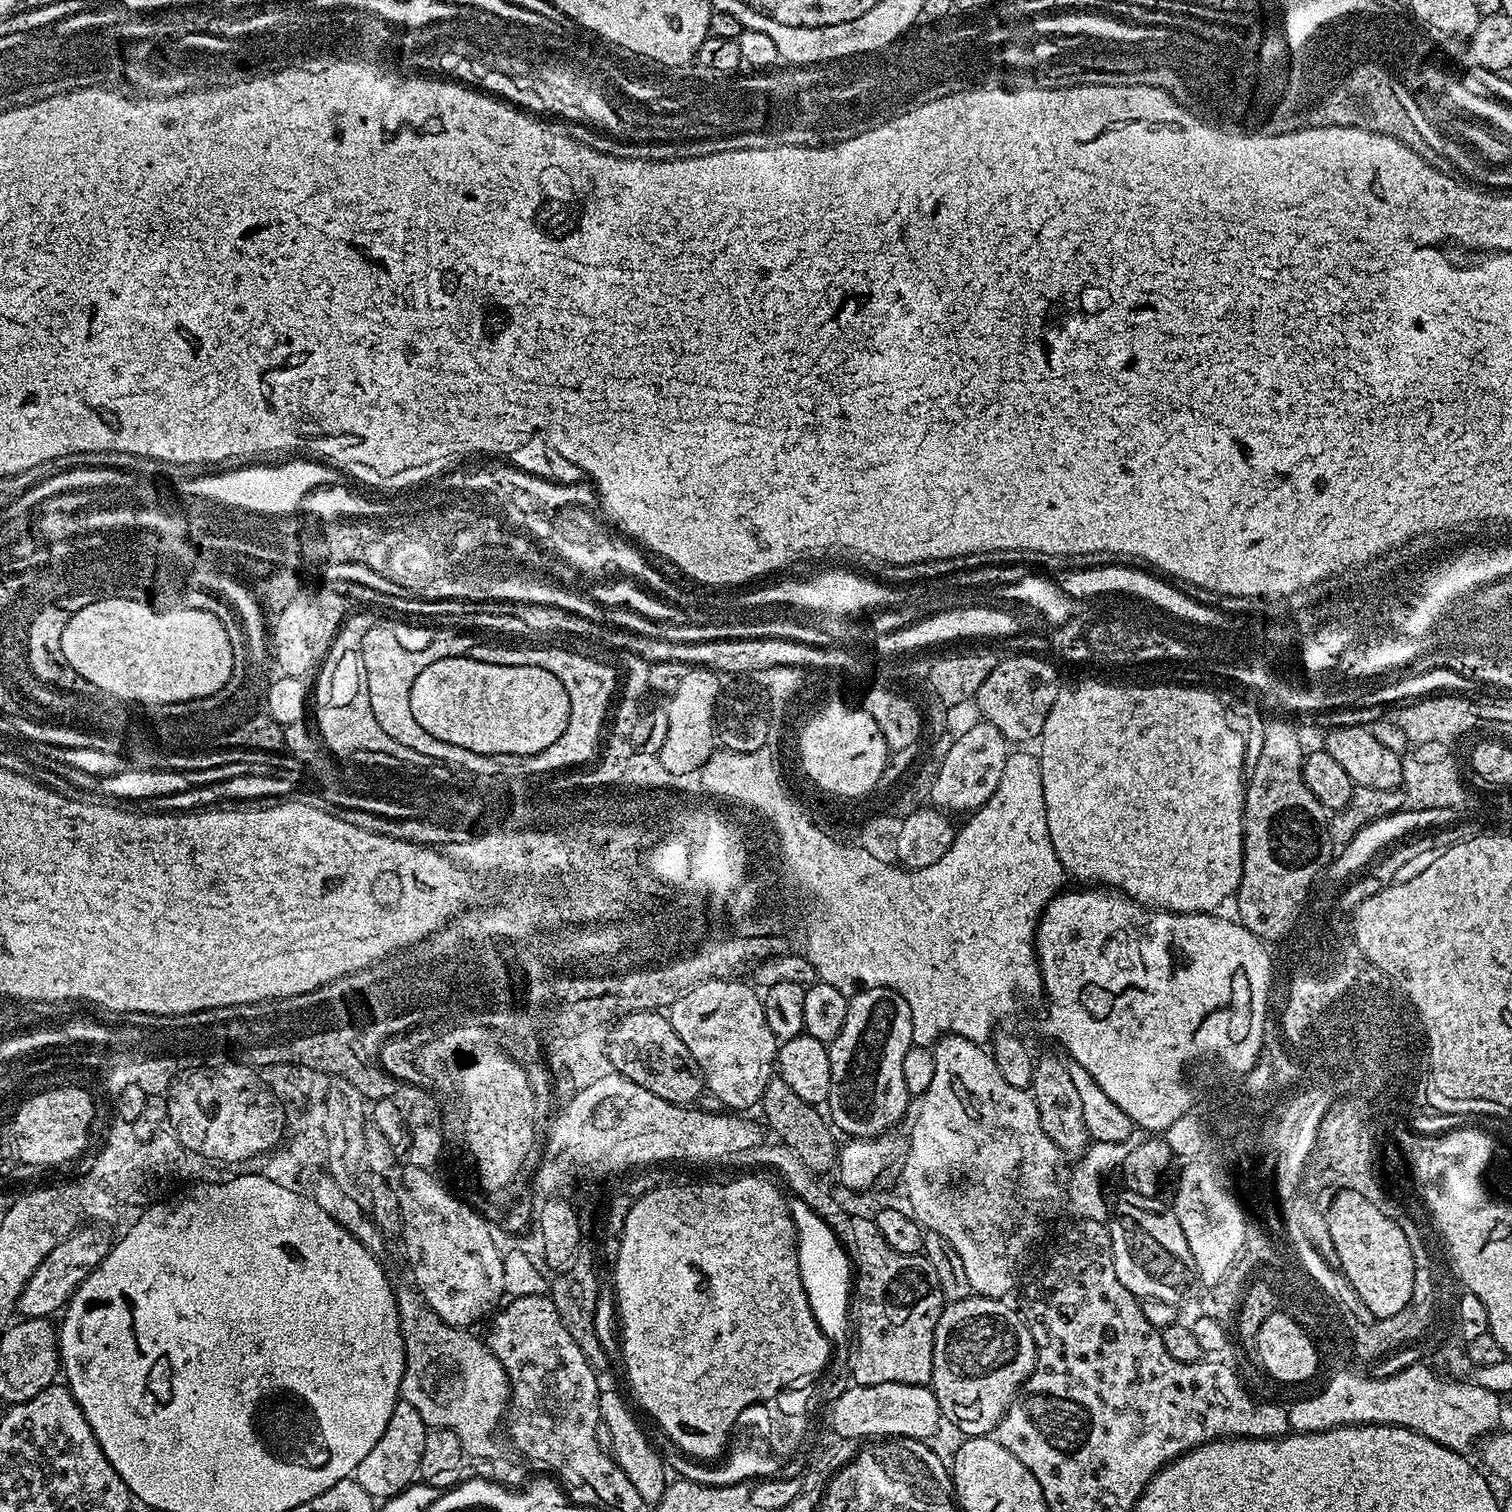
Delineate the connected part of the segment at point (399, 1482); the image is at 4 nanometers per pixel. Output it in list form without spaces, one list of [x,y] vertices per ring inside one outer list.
[[[402,1398],[397,1399],[394,1414],[390,1414],[390,1422],[386,1422],[386,1430],[382,1430],[382,1438],[374,1442],[370,1454],[358,1462],[354,1478],[366,1494],[377,1501],[385,1502],[417,1483],[422,1462],[422,1450],[426,1446],[426,1438],[430,1429],[422,1422],[422,1417],[414,1406],[410,1406]]]

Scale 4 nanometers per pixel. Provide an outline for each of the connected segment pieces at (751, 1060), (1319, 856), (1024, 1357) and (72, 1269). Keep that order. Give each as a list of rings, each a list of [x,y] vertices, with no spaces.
[[[740,978],[704,981],[682,993],[670,1007],[674,1030],[698,1062],[707,1091],[713,1092],[728,1110],[757,1107],[777,1071],[776,1035],[766,1026],[761,993],[746,983]]]
[[[1269,719],[1264,726],[1262,754],[1254,757],[1244,789],[1244,861],[1242,882],[1234,897],[1240,911],[1239,923],[1265,942],[1291,937],[1305,915],[1305,905],[1318,877],[1334,857],[1332,835],[1328,829],[1329,809],[1320,804],[1303,780],[1306,747],[1300,736],[1284,720]]]
[[[967,1296],[965,1300],[945,1303],[938,1318],[932,1351],[932,1393],[940,1407],[940,1415],[964,1432],[965,1437],[987,1436],[995,1433],[1000,1419],[1006,1414],[1010,1402],[1020,1387],[1030,1378],[1036,1365],[1036,1347],[1023,1315],[1016,1312],[1003,1299],[991,1296]]]
[[[81,1226],[77,1228],[72,1235],[63,1237],[60,1244],[54,1246],[54,1250],[50,1250],[50,1254],[46,1254],[46,1258],[42,1258],[42,1262],[34,1270],[34,1274],[30,1274],[30,1278],[26,1282],[26,1286],[20,1295],[18,1312],[21,1317],[30,1320],[52,1318],[67,1305],[68,1301],[72,1299],[72,1295],[82,1286],[82,1282],[86,1282],[86,1278],[89,1274],[104,1261],[108,1249],[111,1248],[114,1243],[113,1237],[108,1237],[106,1233],[99,1232],[96,1228],[99,1227]]]

